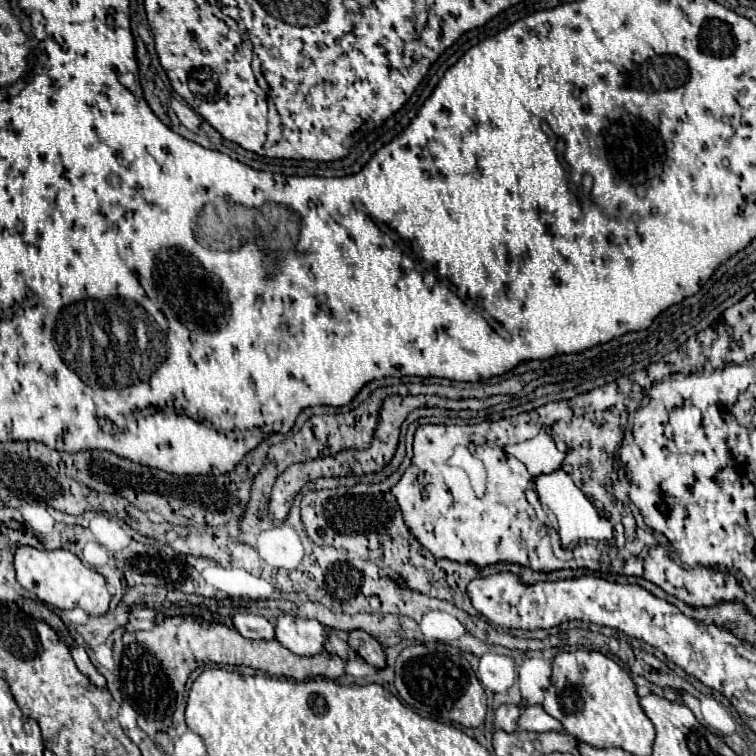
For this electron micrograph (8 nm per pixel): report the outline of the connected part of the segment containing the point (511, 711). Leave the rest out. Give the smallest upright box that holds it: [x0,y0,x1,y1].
[495,705,519,733]

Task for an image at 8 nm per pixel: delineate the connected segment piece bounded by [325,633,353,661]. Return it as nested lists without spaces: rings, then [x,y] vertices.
[[[329,633],[329,641],[327,641],[327,645],[325,645],[325,649],[329,651],[329,653],[337,653],[341,659],[349,659],[351,655],[353,655],[353,651],[351,651],[351,647],[347,645],[347,641],[343,641],[343,639],[339,639],[339,637],[335,637],[333,633]]]

